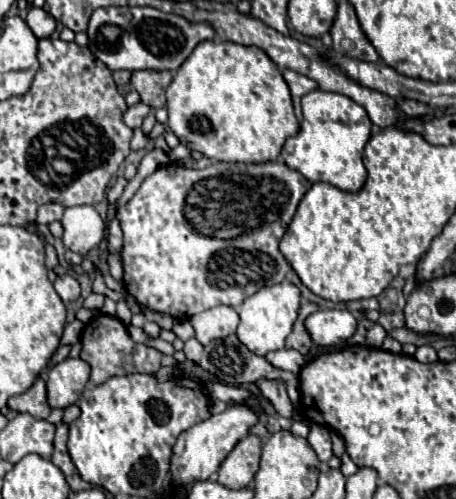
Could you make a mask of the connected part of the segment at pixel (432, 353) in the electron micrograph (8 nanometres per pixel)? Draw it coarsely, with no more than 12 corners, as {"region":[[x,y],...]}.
{"region":[[422,345],[416,349],[414,357],[420,363],[438,361],[436,349],[430,345]]}

